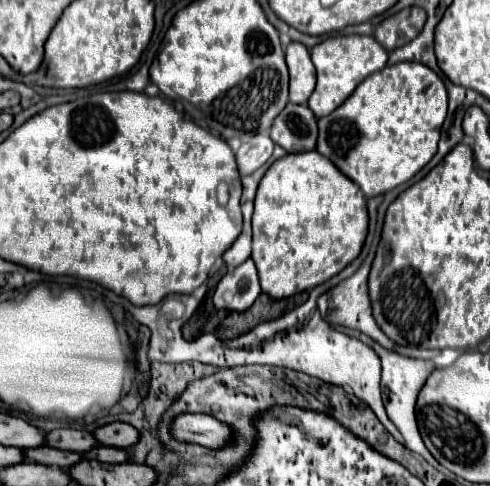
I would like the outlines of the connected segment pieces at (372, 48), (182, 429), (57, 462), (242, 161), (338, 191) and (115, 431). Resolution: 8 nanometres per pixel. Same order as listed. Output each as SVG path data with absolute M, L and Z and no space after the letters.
M334 36L326 38L324 42L316 44L312 48L312 62L316 66L316 88L308 100L308 108L314 112L316 118L322 118L336 110L350 94L352 90L370 74L382 70L386 66L388 52L376 42L374 36Z
M178 414L170 424L170 434L178 442L202 444L206 448L220 448L228 440L230 428L208 414Z
M36 446L34 450L24 450L26 460L46 466L58 466L58 468L70 468L74 462L80 460L78 452L64 452L50 446Z
M256 134L248 142L244 142L236 152L236 164L240 174L248 176L260 166L264 166L272 156L272 148L274 148L274 142L266 134Z
M316 150L278 158L260 180L252 214L252 260L258 268L262 292L280 300L326 282L360 254L366 230L368 212L360 188L328 158Z
M114 422L114 424L106 424L94 430L94 438L98 440L98 444L102 446L114 446L114 448L128 448L134 446L138 440L138 432L136 428L132 428L130 424L122 424L122 422Z

